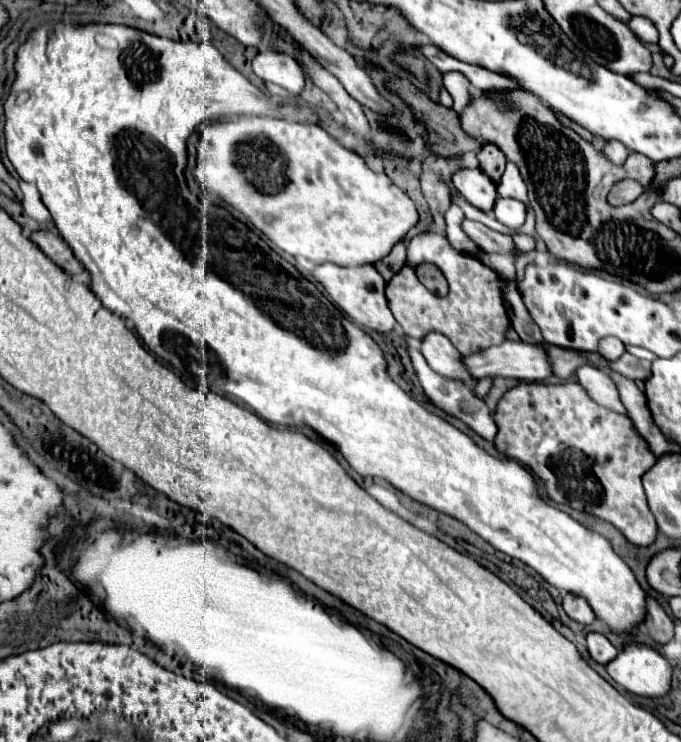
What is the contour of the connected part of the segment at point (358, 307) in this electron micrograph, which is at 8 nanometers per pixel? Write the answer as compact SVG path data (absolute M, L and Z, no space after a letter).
M323 263L315 267L313 281L321 283L331 299L353 319L353 323L375 329L375 331L391 331L395 327L395 317L391 315L389 301L385 295L385 279L375 271L373 265L363 267L341 267L335 263Z

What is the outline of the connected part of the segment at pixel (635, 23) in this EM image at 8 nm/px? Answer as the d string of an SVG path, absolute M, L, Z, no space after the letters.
M631 17L631 21L628 22L628 26L644 43L658 43L658 30L655 25L649 21L649 19L643 19L643 17Z

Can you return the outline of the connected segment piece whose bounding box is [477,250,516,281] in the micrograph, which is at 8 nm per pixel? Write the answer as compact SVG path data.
M480 250L477 254L484 265L487 265L490 269L493 269L496 273L500 274L507 281L513 281L515 279L516 259L510 255L501 255L496 253L487 253Z

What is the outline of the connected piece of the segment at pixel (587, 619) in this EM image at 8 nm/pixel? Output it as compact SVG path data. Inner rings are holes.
M567 593L563 597L563 609L571 619L575 619L583 625L589 625L595 619L595 613L591 611L591 605L587 603L587 599L579 597L575 593Z

